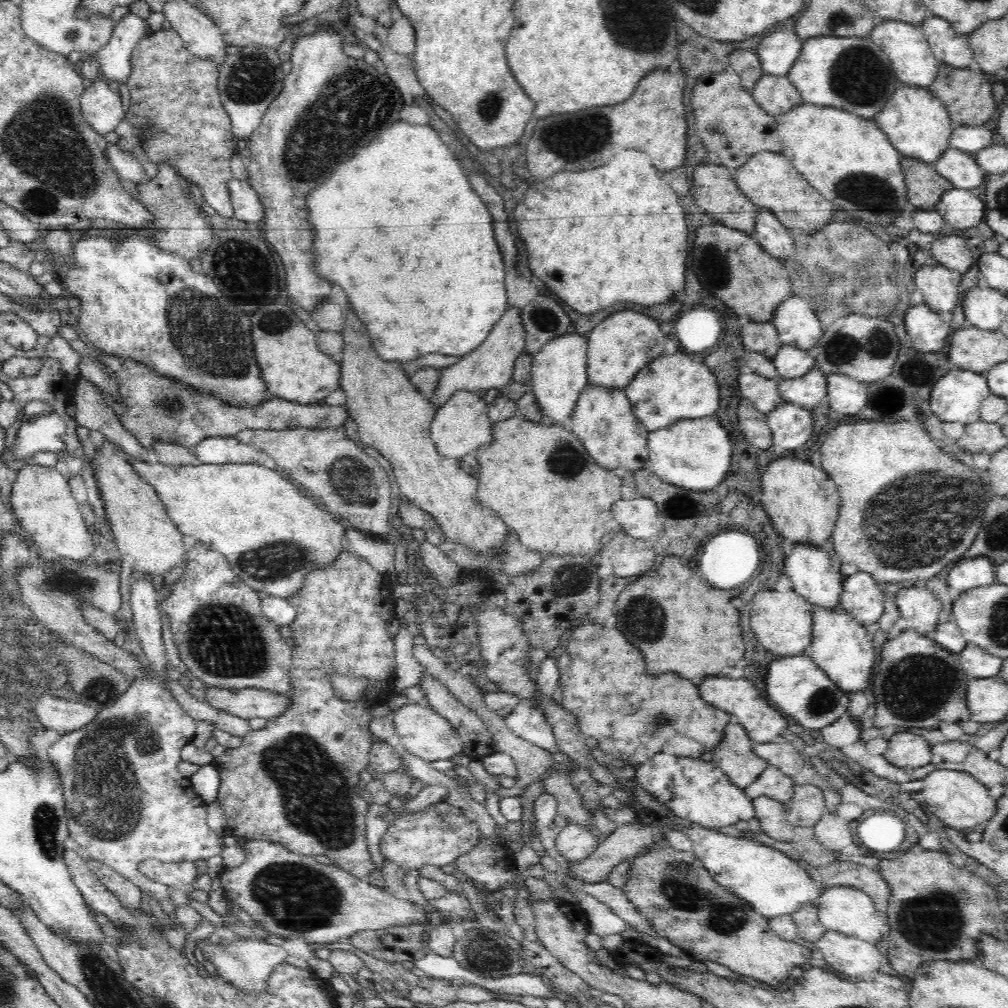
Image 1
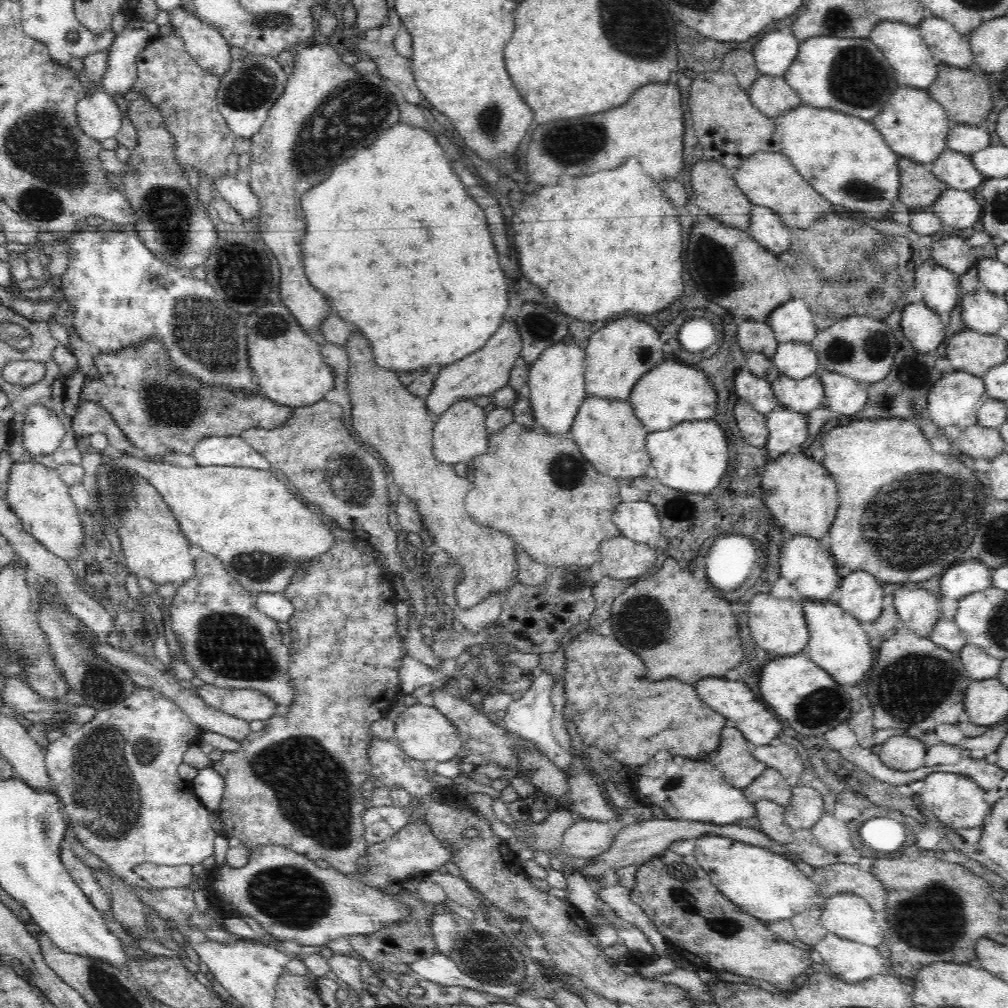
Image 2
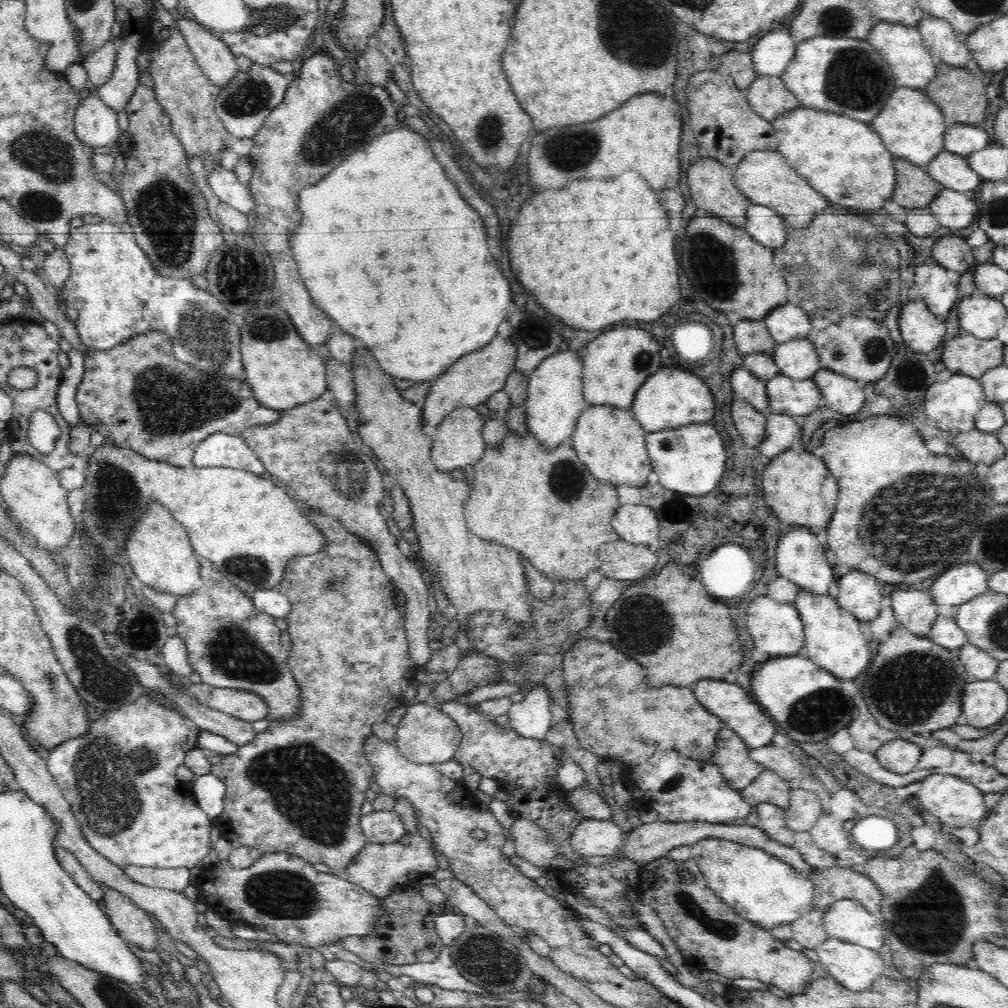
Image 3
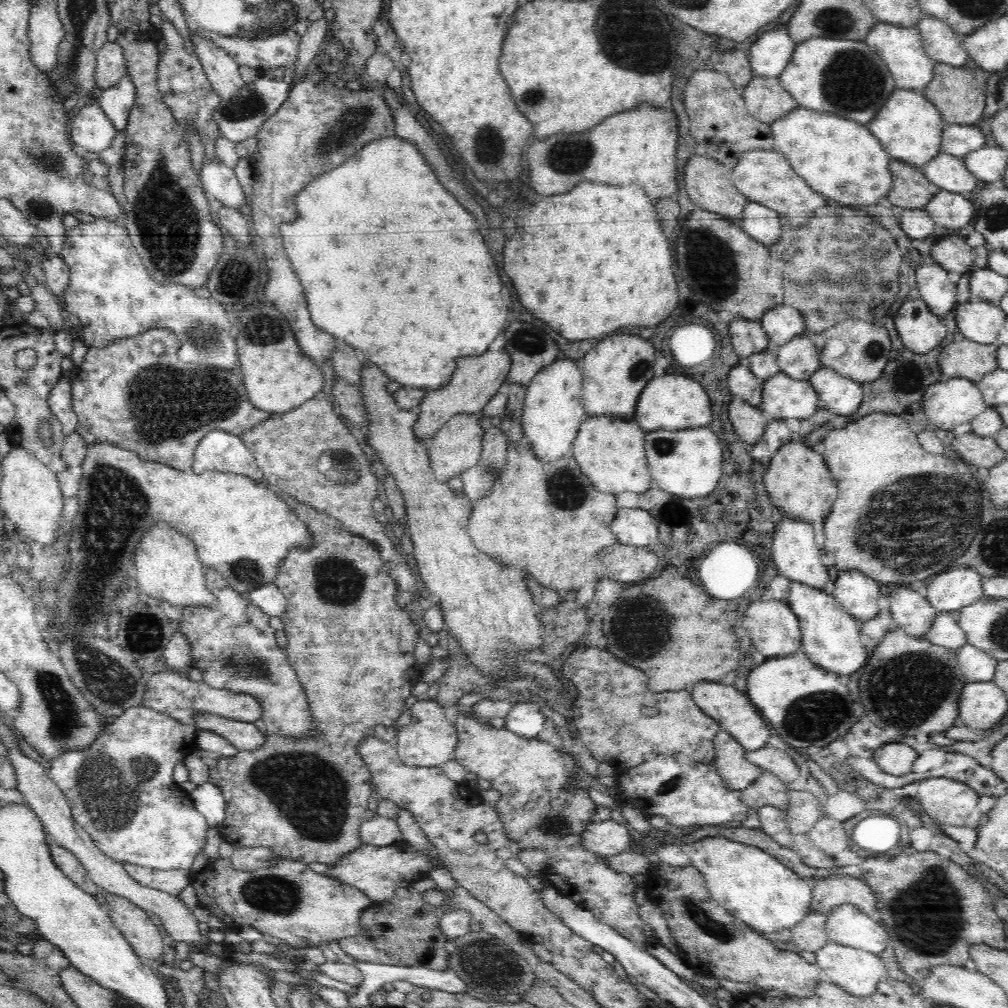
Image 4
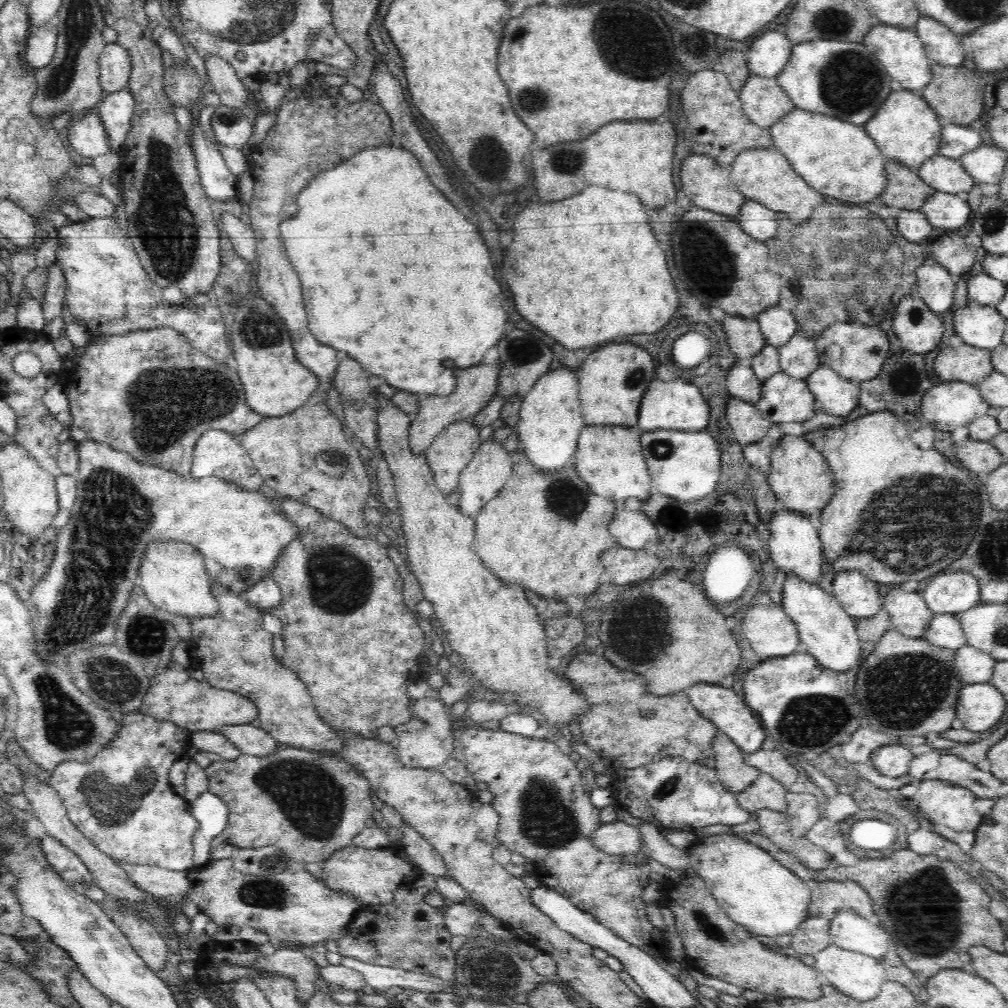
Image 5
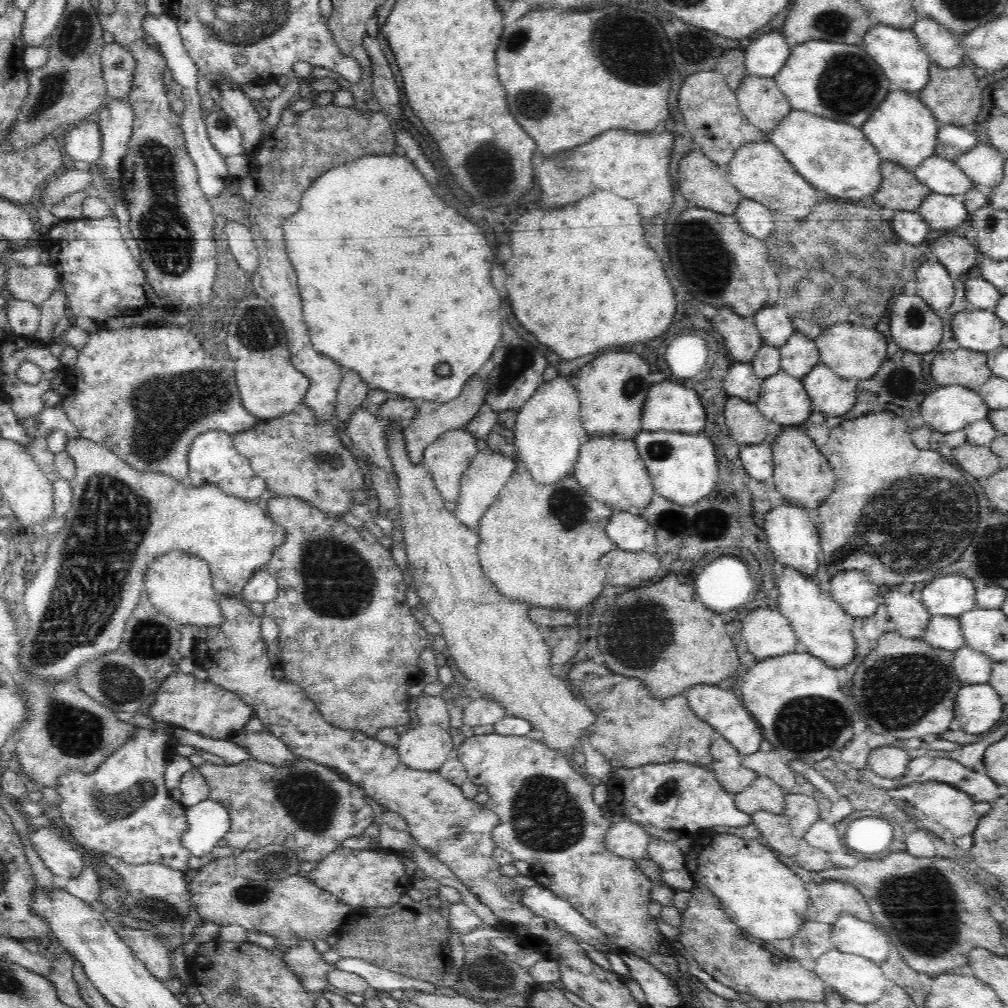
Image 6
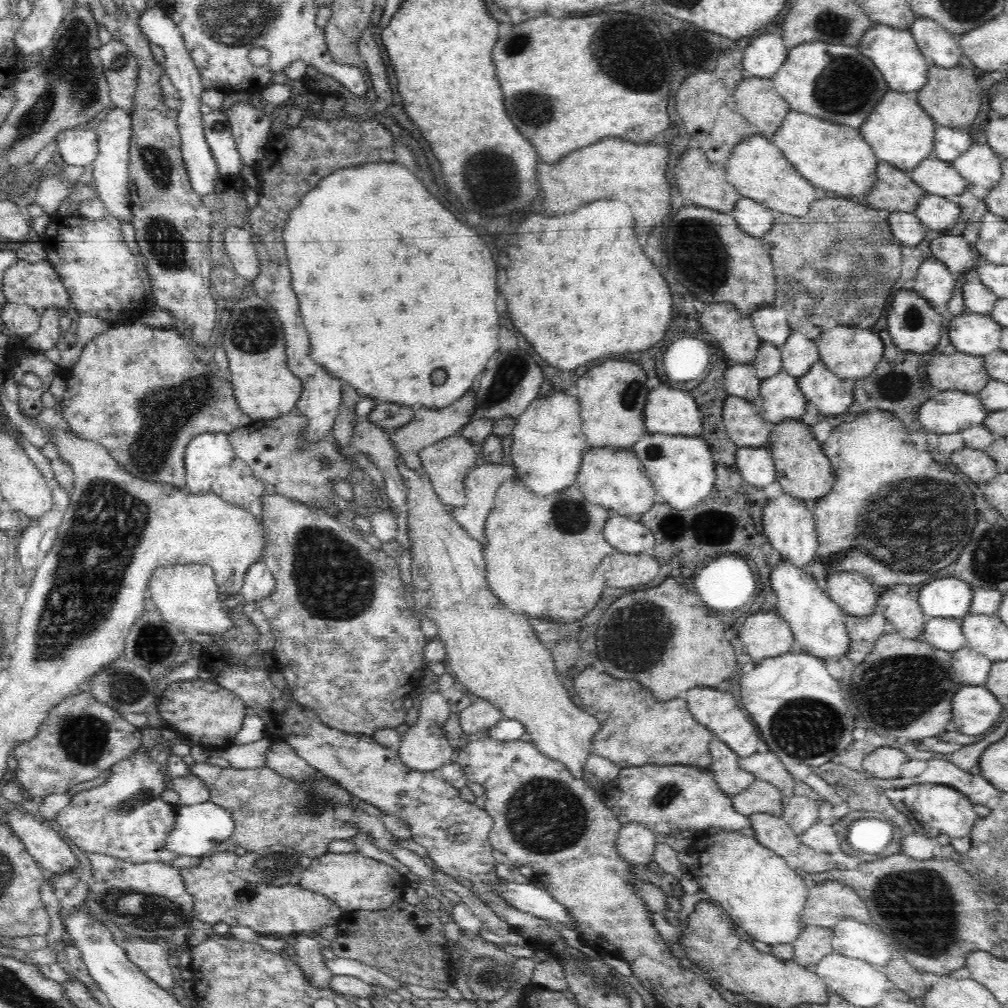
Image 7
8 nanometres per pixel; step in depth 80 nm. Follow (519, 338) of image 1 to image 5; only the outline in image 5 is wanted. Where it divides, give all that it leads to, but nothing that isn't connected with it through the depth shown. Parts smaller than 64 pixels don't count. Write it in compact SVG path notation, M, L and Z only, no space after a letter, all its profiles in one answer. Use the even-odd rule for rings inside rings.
M496 360L492 364L486 366L483 364L465 369L458 370L456 374L456 388L452 394L448 396L430 396L423 397L419 404L418 413L409 426L409 445L414 456L424 453L431 442L452 422L456 420L471 419L474 415L481 412L495 396L498 384L498 373L502 368L502 363Z

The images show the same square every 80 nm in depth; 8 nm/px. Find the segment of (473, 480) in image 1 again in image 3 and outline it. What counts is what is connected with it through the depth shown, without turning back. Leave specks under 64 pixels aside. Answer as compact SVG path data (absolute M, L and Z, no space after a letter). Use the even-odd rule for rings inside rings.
M368 350L355 351L353 364L354 391L357 398L355 401L356 412L360 415L357 419L358 432L363 442L370 446L377 460L389 475L396 480L409 500L411 515L413 516L413 531L418 540L415 549L418 558L424 562L424 570L438 577L440 590L444 592L448 602L457 610L456 620L462 626L468 626L468 616L476 614L480 610L489 610L496 615L496 621L511 620L517 622L523 630L532 628L532 613L530 613L530 602L528 602L528 585L524 578L524 569L521 558L509 548L492 542L484 542L475 534L470 532L465 519L464 504L470 496L472 488L464 480L456 482L449 472L438 471L431 461L432 442L422 431L424 416L424 401L420 403L408 403L402 399L401 391L394 387L394 378L384 373L374 355Z

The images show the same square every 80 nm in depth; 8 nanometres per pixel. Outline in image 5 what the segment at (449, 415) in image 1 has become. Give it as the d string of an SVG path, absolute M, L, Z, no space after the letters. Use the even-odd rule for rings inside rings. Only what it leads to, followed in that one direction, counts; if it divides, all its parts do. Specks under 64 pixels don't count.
M471 419L456 420L424 450L435 484L445 496L457 489L460 473L482 446L478 431Z

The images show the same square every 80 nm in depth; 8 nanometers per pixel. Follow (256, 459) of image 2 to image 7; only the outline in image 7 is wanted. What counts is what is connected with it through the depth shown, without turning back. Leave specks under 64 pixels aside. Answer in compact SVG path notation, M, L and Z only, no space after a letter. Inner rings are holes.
M208 431L195 436L185 450L184 467L187 491L192 494L213 492L228 504L240 508L249 508L256 498L263 498L264 494L270 492L268 484L255 477L248 464L238 458L226 432Z

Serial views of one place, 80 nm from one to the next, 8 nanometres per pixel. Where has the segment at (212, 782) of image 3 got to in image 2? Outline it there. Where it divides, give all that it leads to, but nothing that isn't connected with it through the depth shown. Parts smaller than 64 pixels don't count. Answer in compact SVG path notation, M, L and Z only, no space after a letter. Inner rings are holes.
M212 766L198 771L196 778L190 783L190 789L198 800L210 812L219 811L224 794L224 779Z

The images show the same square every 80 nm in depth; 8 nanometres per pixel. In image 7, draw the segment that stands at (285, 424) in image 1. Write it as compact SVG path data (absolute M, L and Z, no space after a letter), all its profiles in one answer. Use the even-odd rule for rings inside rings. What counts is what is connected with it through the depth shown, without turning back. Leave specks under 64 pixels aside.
M136 322L127 325L110 326L100 335L95 336L92 341L84 347L78 362L72 366L72 376L68 376L67 389L64 391L62 400L62 415L69 424L69 430L84 440L90 440L101 444L109 451L116 462L126 468L132 477L140 478L148 482L164 483L174 485L180 489L186 489L186 467L184 467L184 455L188 443L200 433L208 431L220 431L229 433L237 428L242 428L253 421L253 418L242 413L236 399L234 399L232 382L228 381L221 372L215 369L214 364L202 364L193 354L192 337L188 333L181 335L174 329L158 329L144 323Z

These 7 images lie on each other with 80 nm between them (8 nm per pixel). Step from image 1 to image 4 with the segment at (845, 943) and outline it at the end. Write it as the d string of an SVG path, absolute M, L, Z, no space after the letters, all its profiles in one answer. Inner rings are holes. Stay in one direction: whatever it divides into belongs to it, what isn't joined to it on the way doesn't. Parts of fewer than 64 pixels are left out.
M829 940L815 955L816 965L822 970L824 977L856 996L872 996L876 992L877 984L886 978L884 962L876 954L860 948L850 948Z

